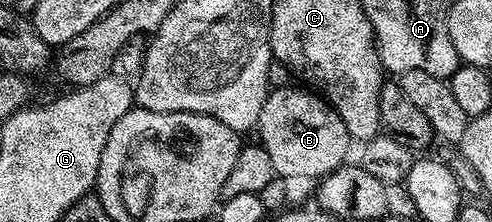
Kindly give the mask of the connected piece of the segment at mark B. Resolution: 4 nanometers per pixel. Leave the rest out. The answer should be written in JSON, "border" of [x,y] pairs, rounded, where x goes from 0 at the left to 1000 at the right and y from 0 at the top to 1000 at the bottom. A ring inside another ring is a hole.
{"border":[[[589,378],[553,401],[530,486],[524,635],[547,685],[561,788],[577,811],[634,802],[646,811],[673,784],[707,725],[705,689],[717,662],[701,541],[646,419]],[[616,401],[616,405],[606,405]]]}

